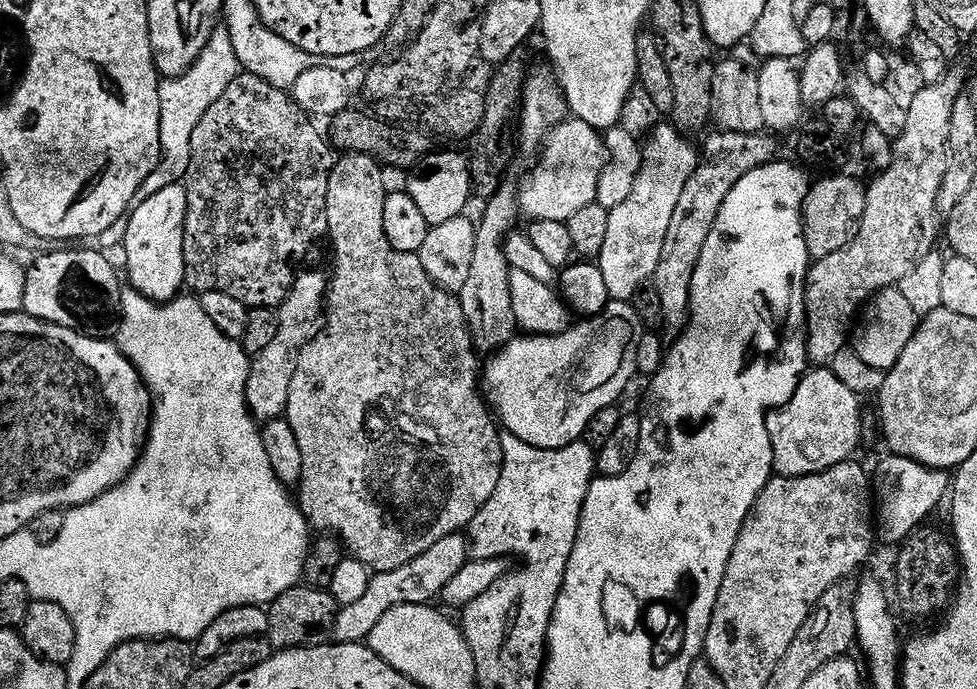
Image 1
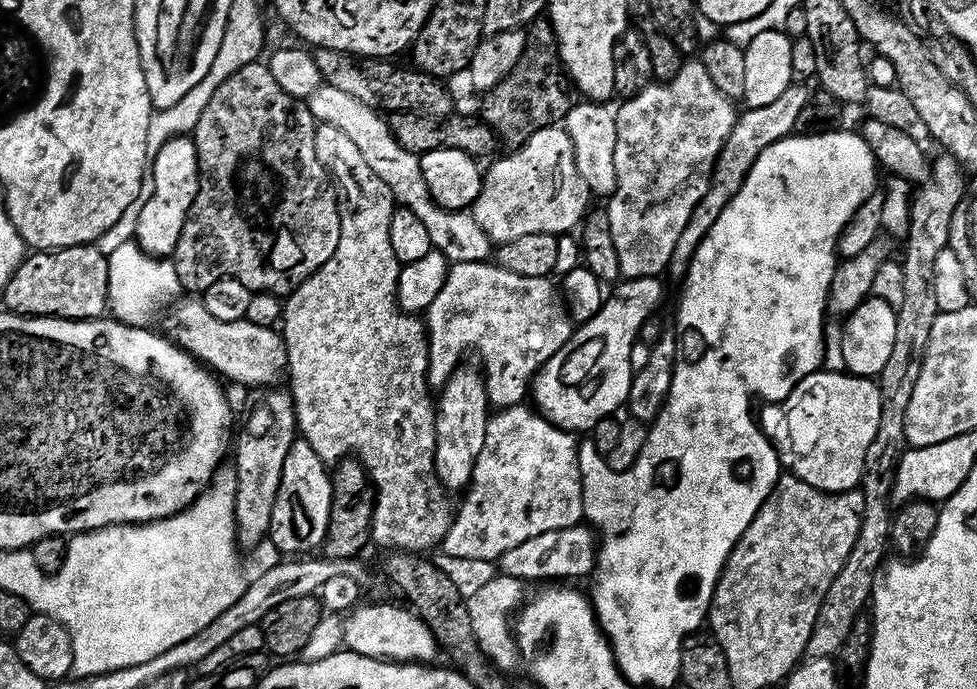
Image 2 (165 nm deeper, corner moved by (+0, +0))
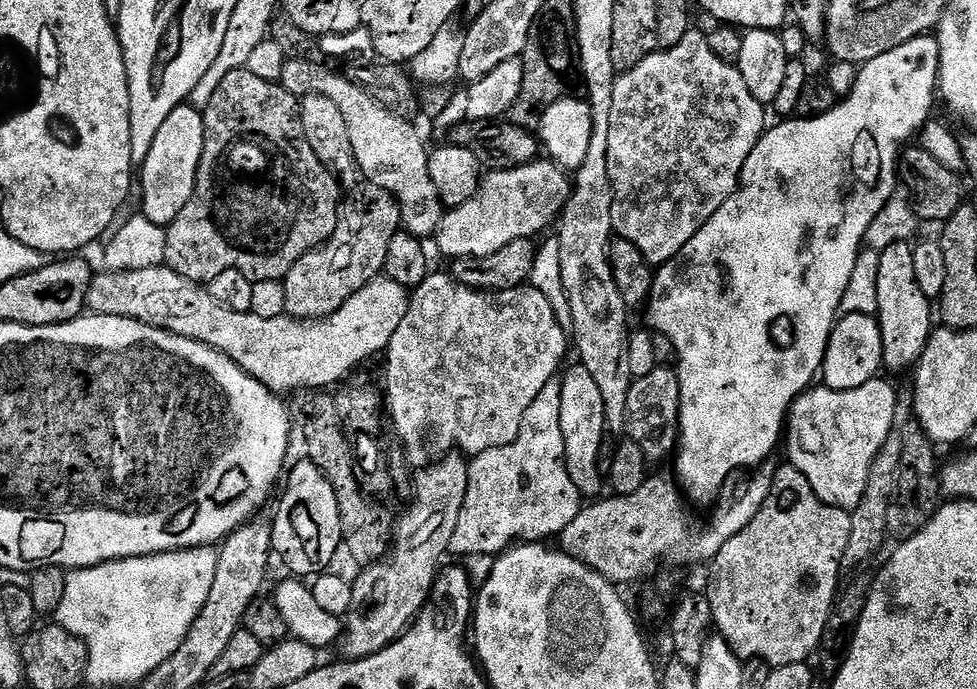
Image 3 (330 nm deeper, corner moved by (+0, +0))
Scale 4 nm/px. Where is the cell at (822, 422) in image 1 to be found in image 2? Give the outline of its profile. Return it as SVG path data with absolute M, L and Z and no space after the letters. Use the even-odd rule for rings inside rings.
M821 370L807 376L783 404L769 407L767 411L762 428L771 440L785 473L797 476L814 490L825 494L852 494L855 488L857 491L861 487L866 450L870 450L870 442L874 442L878 425L882 423L882 394L875 379Z

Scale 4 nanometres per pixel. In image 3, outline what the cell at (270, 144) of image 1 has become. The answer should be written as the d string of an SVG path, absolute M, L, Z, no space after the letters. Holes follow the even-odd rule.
M247 67L239 68L226 74L226 78L222 78L222 82L218 82L218 90L214 90L214 98L210 98L210 102L202 111L204 113L204 153L198 170L196 189L190 202L186 202L186 206L182 206L182 214L178 214L178 218L173 224L167 225L164 264L173 268L178 274L182 274L182 278L190 278L195 284L207 285L214 278L218 278L218 274L222 274L222 270L231 268L246 274L246 278L250 278L253 282L258 280L283 281L288 271L303 255L327 245L333 239L335 228L338 226L339 212L342 209L341 185L338 180L338 185L336 185L335 178L328 173L331 172L329 165L323 164L318 158L318 154L314 154L314 150L306 138L306 130L300 121L300 105L297 97L291 96L284 89L283 83L258 78L258 74L254 74Z

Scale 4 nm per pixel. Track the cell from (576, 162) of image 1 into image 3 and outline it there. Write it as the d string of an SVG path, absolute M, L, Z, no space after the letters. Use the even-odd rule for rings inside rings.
M537 158L531 164L510 170L489 171L481 179L479 190L462 207L445 211L440 227L434 233L434 241L440 247L441 254L452 256L453 261L477 260L490 254L498 254L498 250L502 250L502 246L510 246L510 242L536 238L543 228L548 228L551 224L553 227L572 196L573 187L569 173L547 158Z

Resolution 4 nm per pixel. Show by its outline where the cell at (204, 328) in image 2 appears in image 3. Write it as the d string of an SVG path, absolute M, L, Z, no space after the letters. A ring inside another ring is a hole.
M161 266L129 272L109 270L101 276L100 273L93 275L86 308L94 316L130 318L146 326L161 328L175 336L202 342L226 354L238 367L246 370L246 374L262 382L262 386L266 386L270 392L295 394L305 388L331 389L331 384L339 385L341 383L339 380L351 368L358 367L363 360L368 360L379 352L381 355L387 349L390 338L394 338L394 330L402 326L402 318L406 318L409 299L409 289L381 274L376 280L370 281L368 285L358 290L338 311L315 322L292 319L288 315L278 318L258 318L252 311L235 312L222 306L208 293L205 285L195 284L190 278L182 278L182 274L178 274L173 268Z

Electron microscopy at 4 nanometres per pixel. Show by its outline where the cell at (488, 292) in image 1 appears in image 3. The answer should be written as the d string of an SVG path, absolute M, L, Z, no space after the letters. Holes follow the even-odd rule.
M449 454L437 464L415 473L412 501L395 521L388 555L376 564L367 565L361 571L364 573L351 581L352 601L342 624L342 643L339 645L345 661L361 660L389 648L425 611L432 594L432 583L442 568L440 559L449 555L450 538L454 538L462 502L466 502L468 466L469 461L463 455Z

